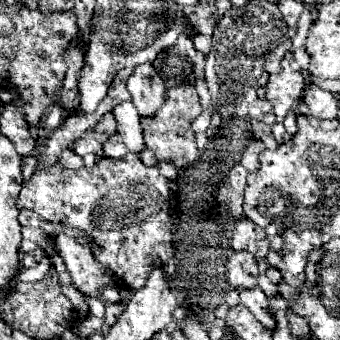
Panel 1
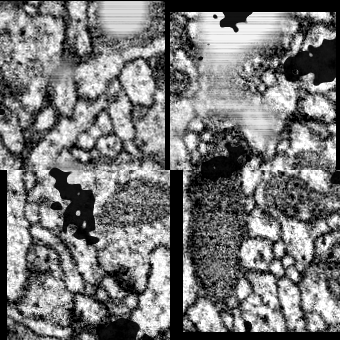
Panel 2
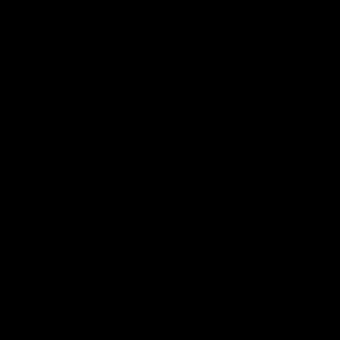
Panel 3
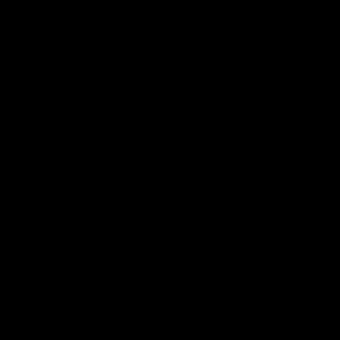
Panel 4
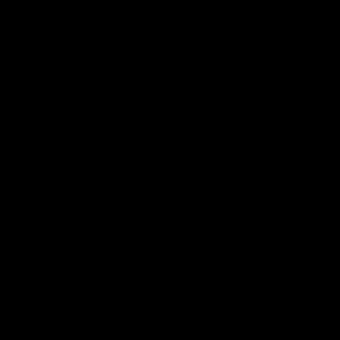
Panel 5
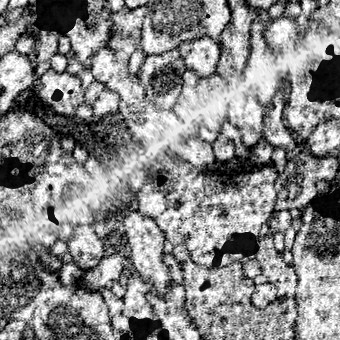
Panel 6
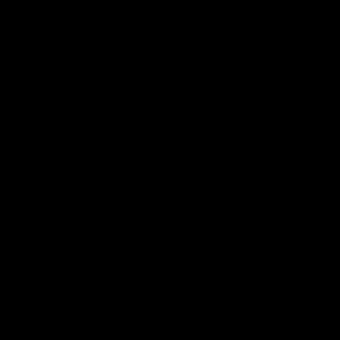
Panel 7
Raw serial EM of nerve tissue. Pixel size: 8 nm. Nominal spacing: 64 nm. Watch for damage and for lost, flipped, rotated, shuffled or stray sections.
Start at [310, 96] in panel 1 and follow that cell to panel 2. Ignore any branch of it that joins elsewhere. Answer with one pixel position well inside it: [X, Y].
[313, 107]

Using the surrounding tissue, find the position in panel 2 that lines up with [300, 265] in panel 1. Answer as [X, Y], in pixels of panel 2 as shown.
[313, 256]

